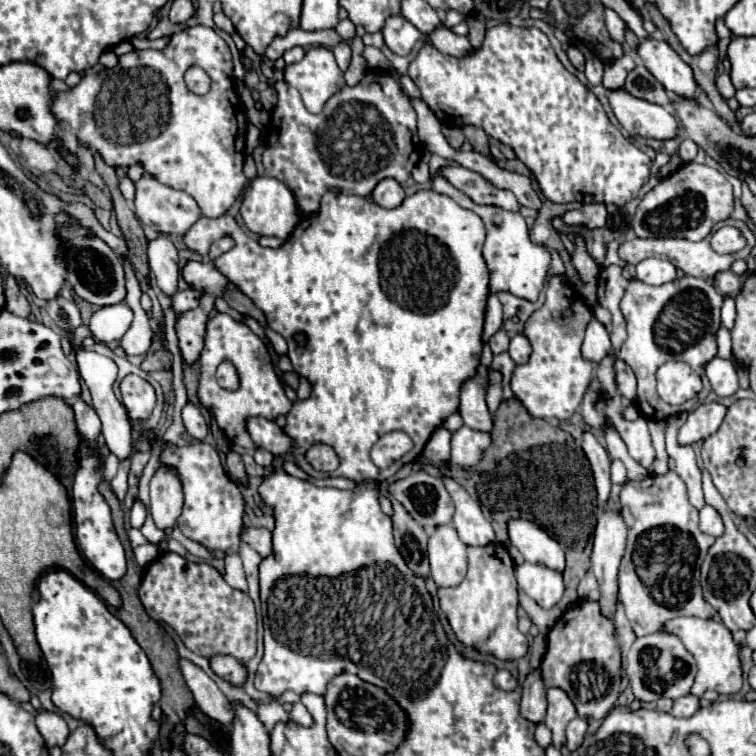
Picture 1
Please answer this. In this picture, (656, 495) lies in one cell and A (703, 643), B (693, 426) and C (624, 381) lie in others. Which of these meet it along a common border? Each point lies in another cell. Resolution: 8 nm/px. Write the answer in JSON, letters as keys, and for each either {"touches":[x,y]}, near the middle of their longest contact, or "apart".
{"A":{"touches":[686,616]},"B":"apart","C":"apart"}

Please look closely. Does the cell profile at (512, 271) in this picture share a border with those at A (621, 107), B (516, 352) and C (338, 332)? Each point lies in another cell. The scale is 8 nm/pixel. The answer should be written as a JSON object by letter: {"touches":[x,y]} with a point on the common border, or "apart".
{"A":"apart","B":"apart","C":{"touches":[476,215]}}

